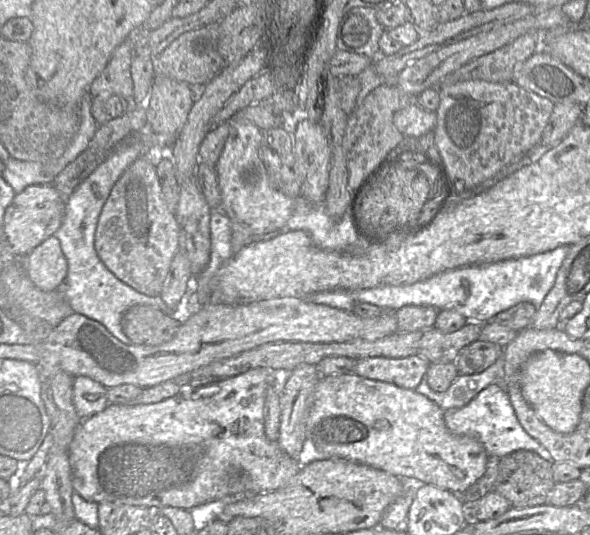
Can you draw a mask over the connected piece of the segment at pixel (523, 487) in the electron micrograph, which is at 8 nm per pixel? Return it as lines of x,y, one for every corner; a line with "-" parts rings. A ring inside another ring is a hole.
517,450
500,458
494,491
505,497
515,508
533,507
547,503
555,486
553,463
543,459
534,451

